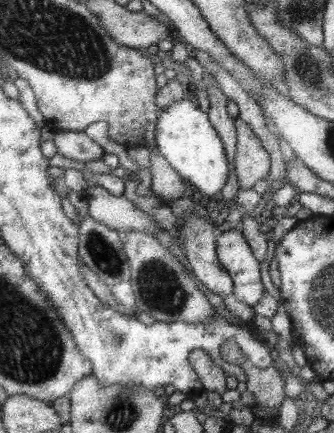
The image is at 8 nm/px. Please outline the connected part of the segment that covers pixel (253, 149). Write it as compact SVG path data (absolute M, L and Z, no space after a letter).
M238 117L235 126L234 169L240 189L250 189L258 180L264 180L270 167L268 153L262 148L260 139L246 123Z

